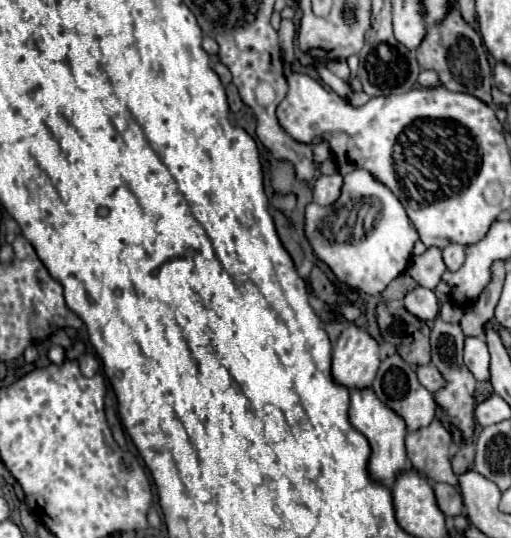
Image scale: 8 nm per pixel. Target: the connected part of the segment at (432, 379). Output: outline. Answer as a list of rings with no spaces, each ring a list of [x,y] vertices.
[[[431,364],[429,366],[417,366],[417,378],[429,392],[435,392],[435,390],[439,390],[443,386],[441,374]]]

